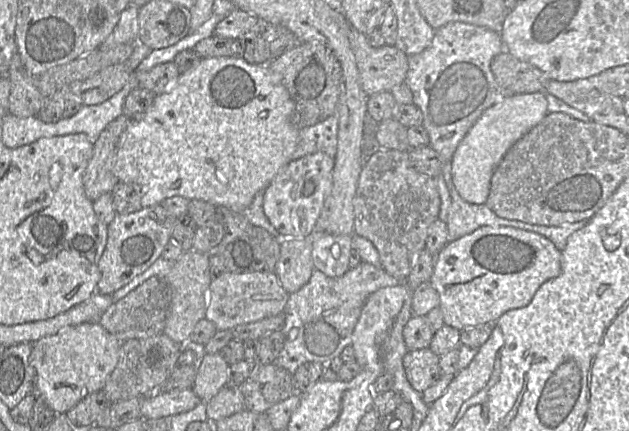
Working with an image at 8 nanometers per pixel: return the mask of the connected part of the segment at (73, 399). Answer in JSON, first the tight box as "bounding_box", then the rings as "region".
{"bounding_box":[31,321,122,414],"region":[[[98,321],[67,327],[58,333],[43,337],[32,344],[31,364],[35,369],[35,393],[56,413],[66,414],[86,396],[103,389],[114,371],[122,341],[105,330]]]}

